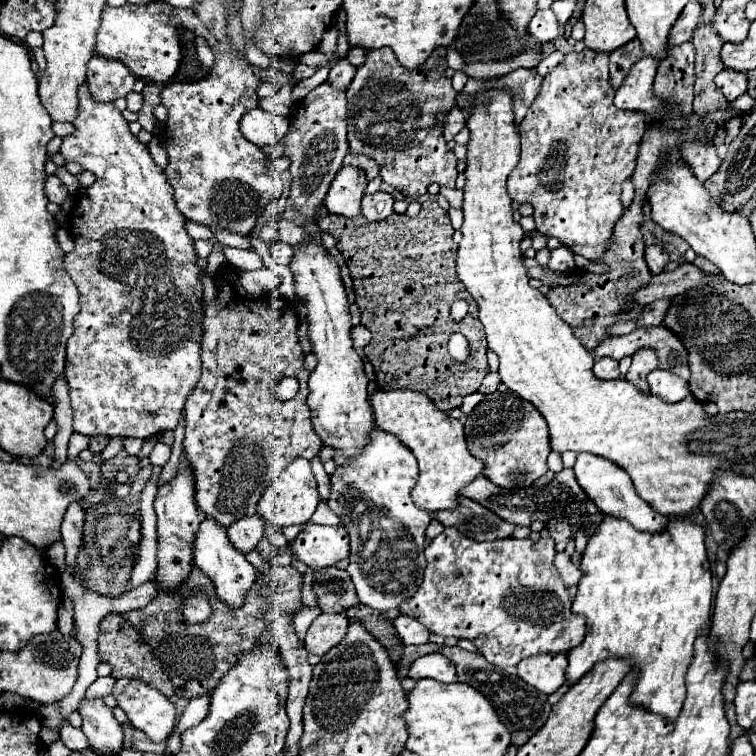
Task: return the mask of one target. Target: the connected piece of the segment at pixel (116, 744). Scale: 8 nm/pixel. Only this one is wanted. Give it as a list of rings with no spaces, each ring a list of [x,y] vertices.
[[[93,698],[93,700],[81,700],[79,706],[79,714],[83,716],[83,732],[91,744],[93,750],[97,750],[99,754],[119,754],[123,748],[123,726],[115,720],[113,710],[109,706],[105,706],[103,698]]]

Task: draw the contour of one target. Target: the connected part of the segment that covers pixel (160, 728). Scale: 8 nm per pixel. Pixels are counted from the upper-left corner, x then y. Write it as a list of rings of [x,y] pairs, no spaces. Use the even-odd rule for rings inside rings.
[[[119,678],[113,686],[113,696],[133,726],[143,730],[153,742],[169,738],[175,728],[175,706],[155,686],[133,678]]]

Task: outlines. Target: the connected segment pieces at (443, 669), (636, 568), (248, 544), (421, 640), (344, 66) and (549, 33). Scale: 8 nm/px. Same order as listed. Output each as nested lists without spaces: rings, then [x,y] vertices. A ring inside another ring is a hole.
[[[427,654],[417,658],[411,664],[409,678],[421,680],[421,678],[433,678],[439,682],[455,682],[455,666],[443,656],[443,654]]]
[[[603,516],[601,524],[593,532],[583,552],[581,568],[585,576],[579,582],[579,592],[573,600],[573,614],[587,618],[587,636],[581,646],[569,652],[567,680],[577,682],[585,676],[597,662],[619,656],[631,658],[635,668],[639,668],[637,688],[631,694],[631,702],[639,704],[655,714],[661,714],[669,720],[675,720],[681,712],[685,700],[685,670],[693,660],[695,648],[693,642],[697,632],[711,624],[711,570],[705,550],[705,530],[691,520],[671,518],[663,532],[637,532],[623,518]]]
[[[247,516],[243,520],[233,522],[233,526],[229,526],[227,536],[231,540],[231,544],[241,552],[247,554],[251,552],[261,536],[263,536],[263,518],[261,516]]]
[[[401,614],[393,620],[393,624],[395,624],[397,634],[399,634],[399,638],[405,646],[409,646],[409,644],[427,644],[429,642],[431,632],[425,626],[421,626],[419,620]]]
[[[341,60],[331,68],[327,82],[337,86],[337,88],[341,88],[341,90],[347,90],[351,80],[353,80],[353,76],[355,76],[355,66],[351,66],[347,60]]]
[[[539,10],[529,22],[529,34],[537,42],[551,42],[561,34],[559,22],[551,10]]]

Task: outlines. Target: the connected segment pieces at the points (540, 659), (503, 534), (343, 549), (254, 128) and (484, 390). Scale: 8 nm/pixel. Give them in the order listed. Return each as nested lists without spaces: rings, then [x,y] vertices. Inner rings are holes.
[[[537,654],[521,660],[519,678],[543,694],[553,694],[565,682],[565,654]]]
[[[461,496],[461,502],[457,502],[453,510],[439,510],[437,514],[431,514],[431,518],[441,522],[443,526],[457,528],[461,534],[473,540],[509,538],[515,530],[513,524],[501,520],[491,510],[465,496]]]
[[[305,524],[289,548],[299,562],[325,568],[349,556],[349,534],[343,526]]]
[[[255,108],[241,118],[243,136],[257,146],[277,144],[287,134],[287,130],[289,130],[289,118],[273,116],[263,108]]]
[[[489,372],[489,374],[485,376],[485,380],[483,380],[479,392],[481,392],[481,394],[489,394],[489,392],[495,392],[499,386],[501,386],[499,374],[497,374],[497,372]]]

